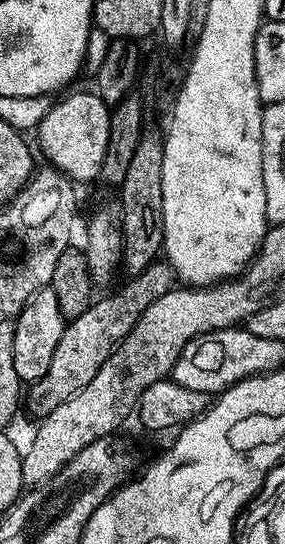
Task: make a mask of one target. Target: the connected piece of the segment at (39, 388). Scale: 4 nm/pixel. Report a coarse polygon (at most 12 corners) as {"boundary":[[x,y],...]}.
{"boundary":[[154,262],[67,320],[26,411],[70,401],[162,293],[172,267]]}

